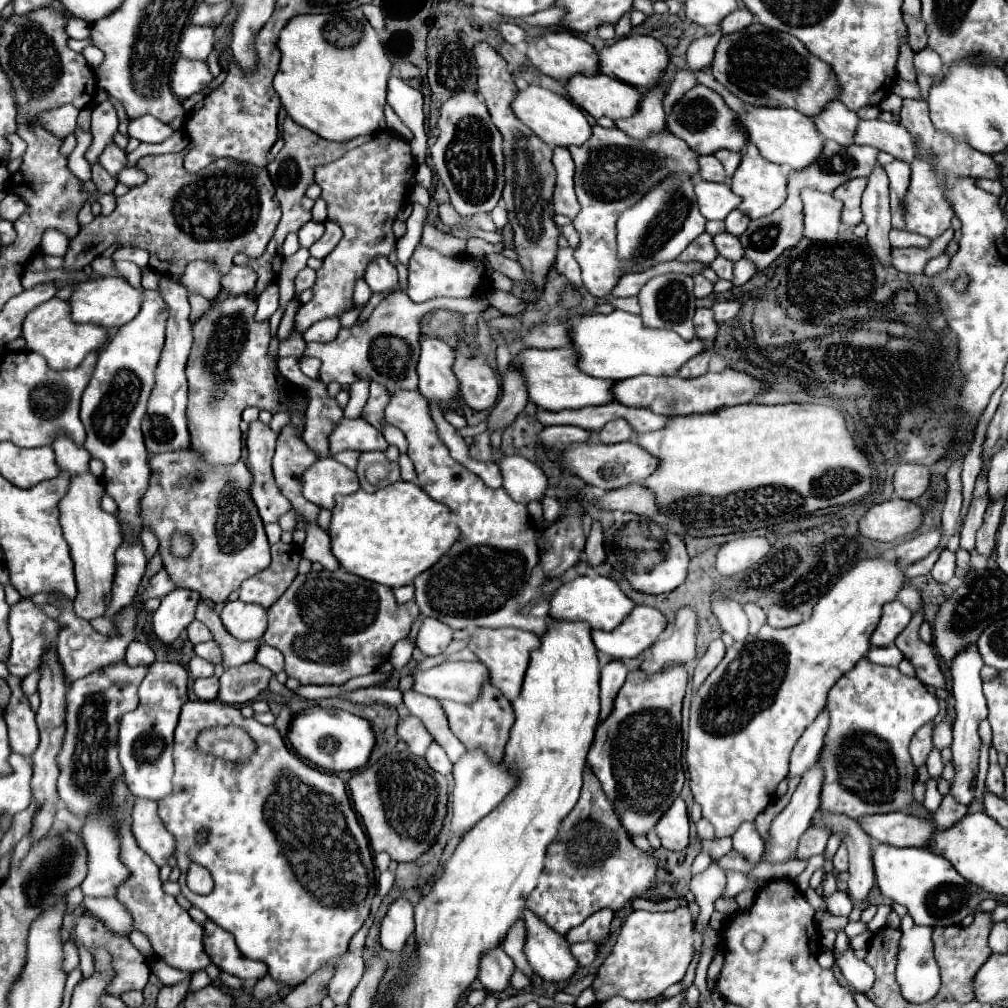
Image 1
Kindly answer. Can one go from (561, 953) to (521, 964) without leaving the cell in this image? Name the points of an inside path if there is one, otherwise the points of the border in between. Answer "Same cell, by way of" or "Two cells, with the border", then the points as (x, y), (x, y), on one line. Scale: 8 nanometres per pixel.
Two cells, with the border (522, 918), (525, 920), (528, 931), (528, 937), (524, 952), (527, 956), (528, 964), (531, 966), (531, 969), (534, 971), (534, 973)

